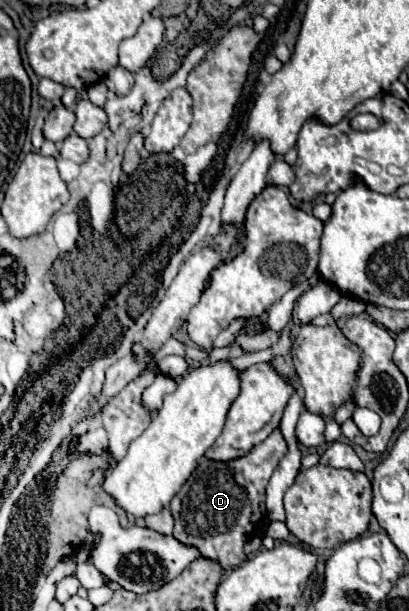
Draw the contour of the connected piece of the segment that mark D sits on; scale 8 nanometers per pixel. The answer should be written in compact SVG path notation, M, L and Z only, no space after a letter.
M278 428L244 458L226 464L208 462L202 458L190 480L184 482L180 492L170 502L174 516L174 538L186 546L198 548L202 558L218 562L224 572L236 568L244 560L242 546L248 534L266 516L264 490L284 454L286 442Z

